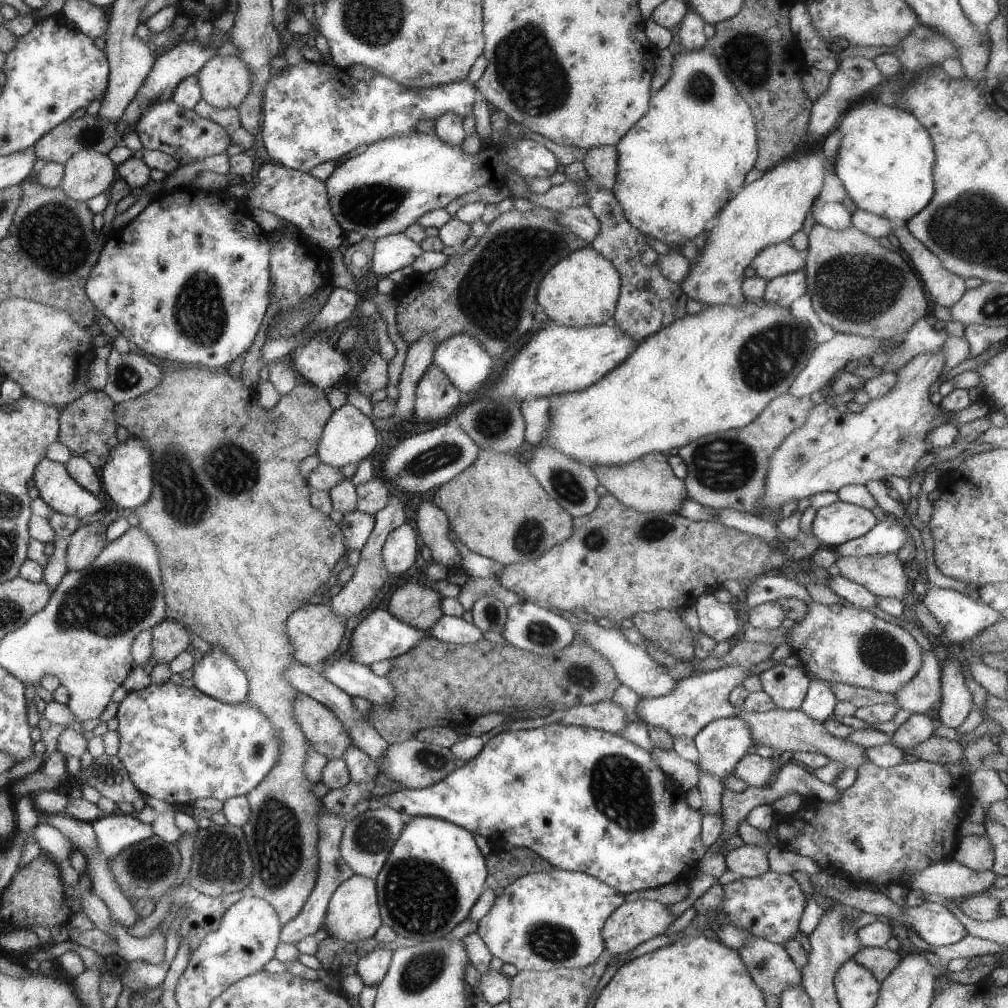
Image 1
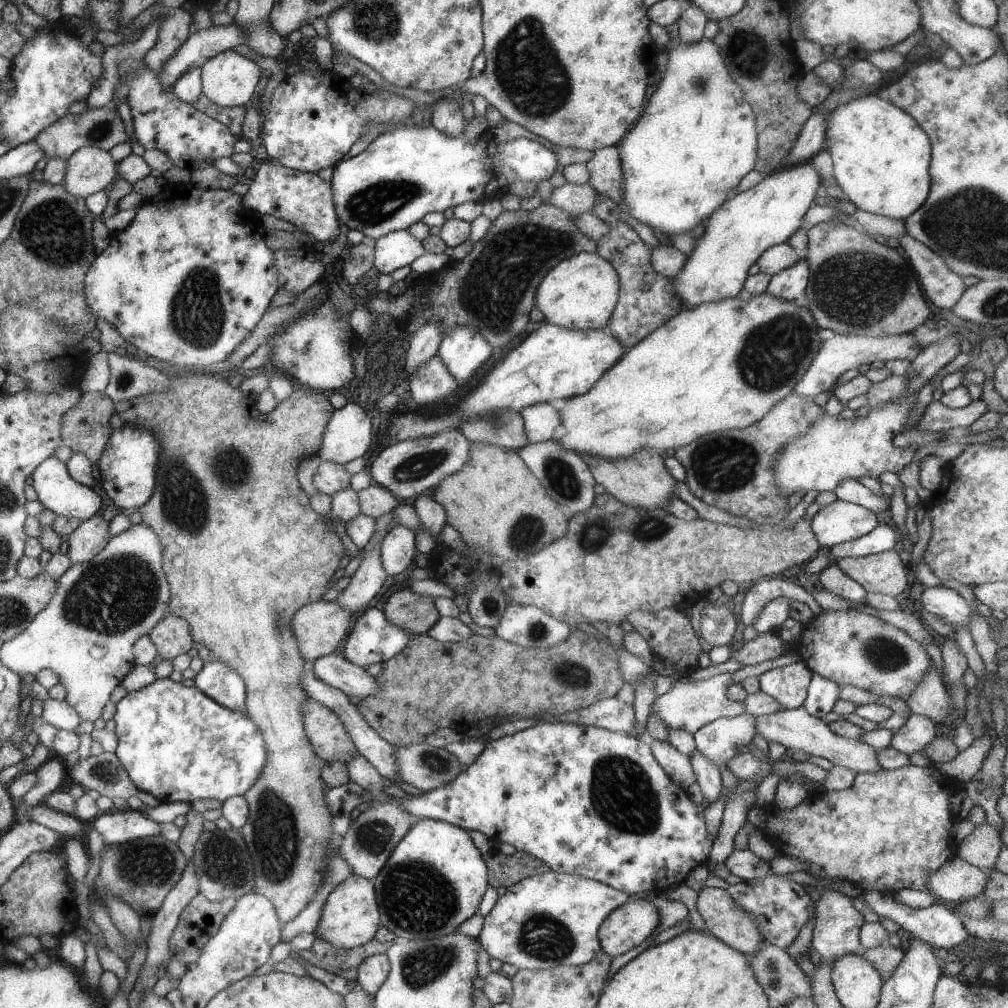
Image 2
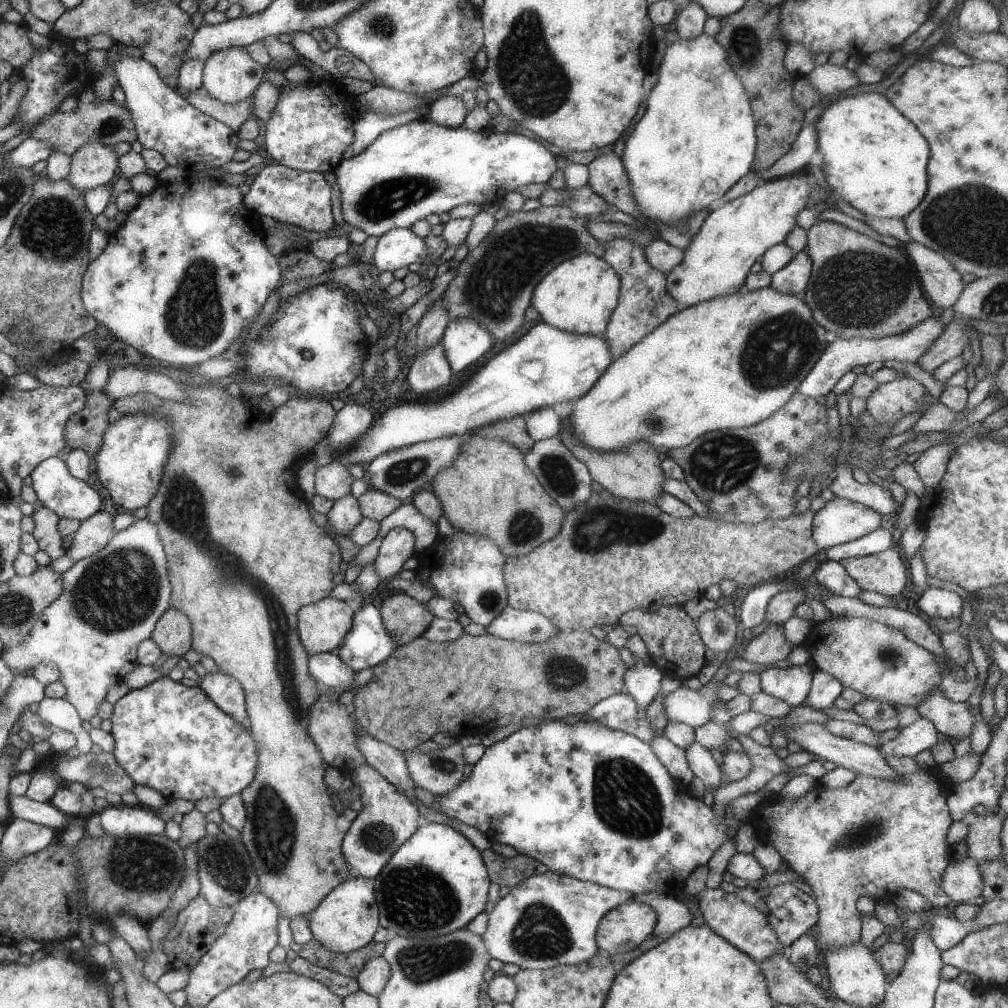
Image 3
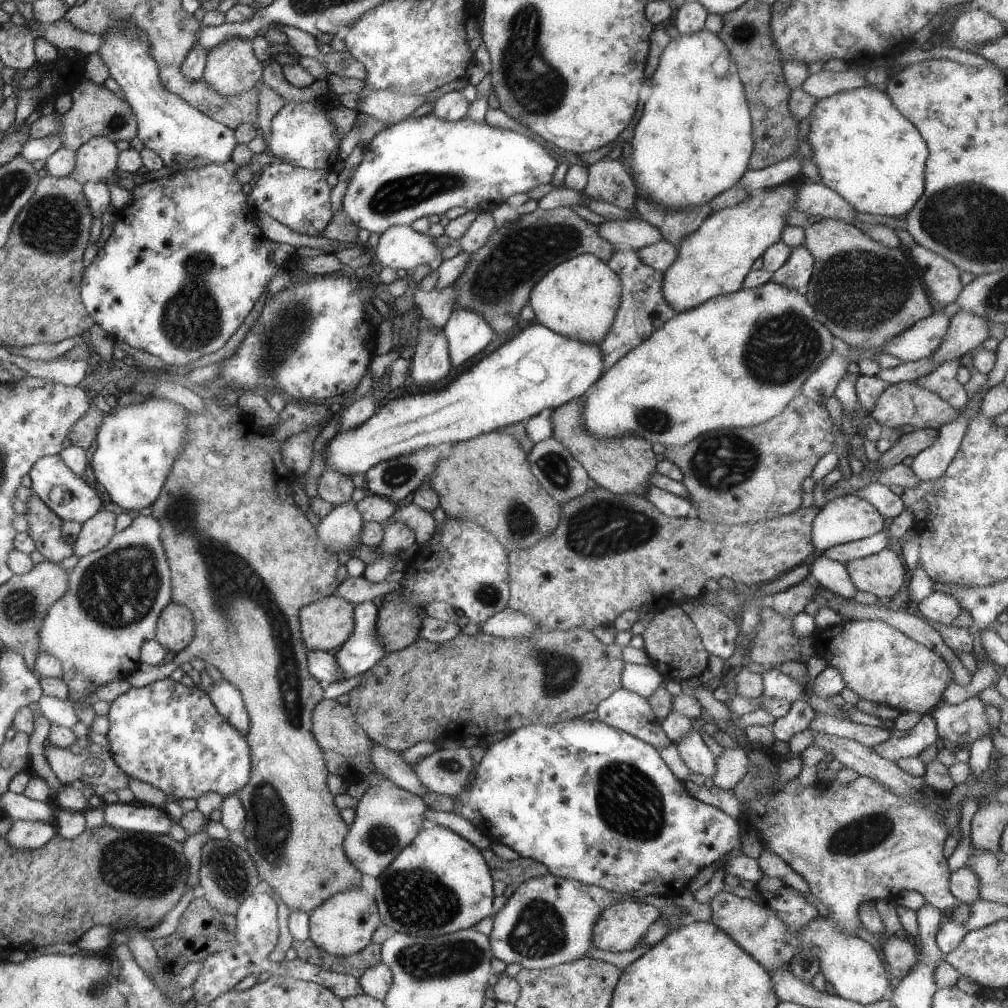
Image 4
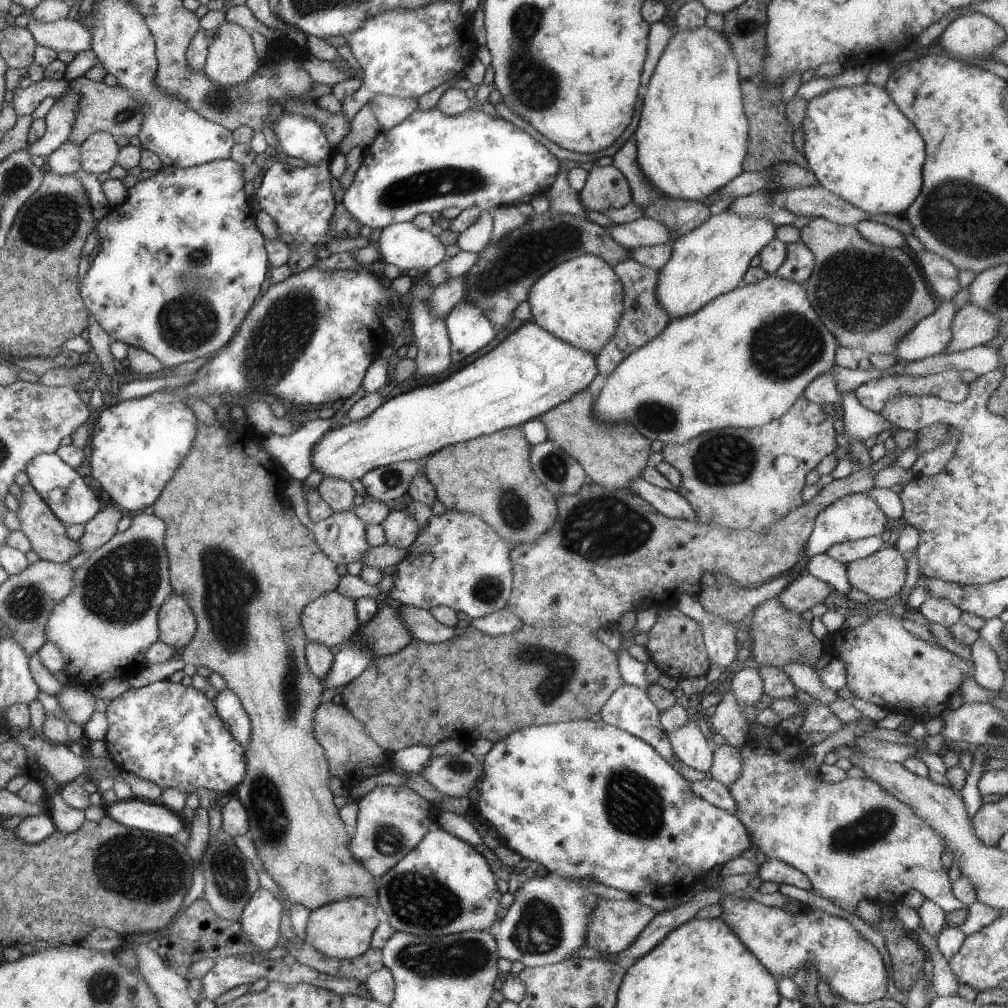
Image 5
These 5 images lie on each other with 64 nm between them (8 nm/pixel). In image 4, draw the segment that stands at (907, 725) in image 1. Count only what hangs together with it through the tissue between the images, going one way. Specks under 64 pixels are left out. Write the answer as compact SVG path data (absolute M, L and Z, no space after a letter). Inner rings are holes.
M921 714L921 720L915 726L911 726L903 738L889 738L879 746L875 746L873 750L889 762L897 762L903 758L917 758L921 750L935 744L937 736L939 732L935 726L935 718Z

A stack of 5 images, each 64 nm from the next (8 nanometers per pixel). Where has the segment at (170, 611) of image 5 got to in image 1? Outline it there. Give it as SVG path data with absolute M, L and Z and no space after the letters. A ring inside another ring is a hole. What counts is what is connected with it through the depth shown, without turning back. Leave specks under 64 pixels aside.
M163 618L163 622L159 622L151 634L153 634L153 642L151 642L149 666L151 664L167 666L169 662L173 662L173 658L179 652L183 652L191 644L187 628L171 618Z

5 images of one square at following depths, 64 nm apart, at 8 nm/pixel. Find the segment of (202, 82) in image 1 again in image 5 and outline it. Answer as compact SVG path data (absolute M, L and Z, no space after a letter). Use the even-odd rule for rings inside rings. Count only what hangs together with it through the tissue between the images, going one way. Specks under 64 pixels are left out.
M223 22L217 28L217 36L213 38L213 42L209 42L209 50L207 50L207 60L203 66L203 74L213 80L215 84L227 88L227 86L241 86L245 82L249 82L251 78L255 78L257 70L259 70L259 58L255 56L253 50L253 42L251 42L251 32L247 28L241 28L237 24L227 24Z

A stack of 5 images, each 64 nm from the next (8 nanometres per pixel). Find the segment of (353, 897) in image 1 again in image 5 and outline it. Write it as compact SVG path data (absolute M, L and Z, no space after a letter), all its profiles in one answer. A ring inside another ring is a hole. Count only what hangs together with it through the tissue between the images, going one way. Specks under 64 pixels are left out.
M343 898L337 902L329 902L309 912L305 942L309 942L315 950L325 954L327 958L337 960L359 958L371 948L371 934L381 924L381 920L383 918L379 914L379 908L363 898Z

